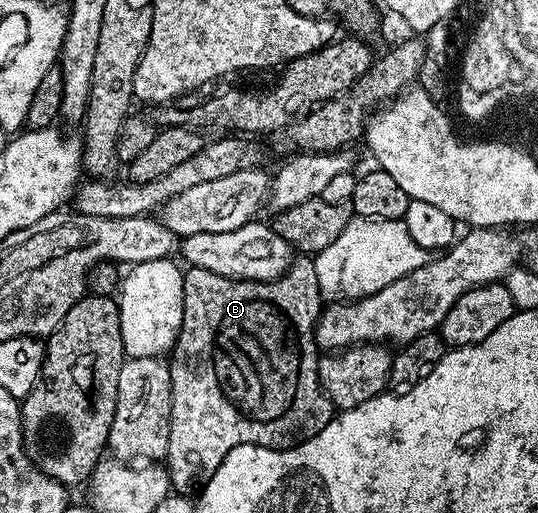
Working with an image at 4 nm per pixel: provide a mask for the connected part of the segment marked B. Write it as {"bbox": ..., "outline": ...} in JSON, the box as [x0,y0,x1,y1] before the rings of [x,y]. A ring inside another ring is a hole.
{"bbox":[165,255,333,494],"outline":[[[299,255],[275,281],[235,280],[225,275],[213,274],[209,270],[188,268],[184,279],[184,317],[181,319],[179,335],[175,346],[169,353],[171,367],[171,430],[169,447],[165,458],[165,468],[171,477],[174,492],[190,494],[191,489],[198,490],[207,484],[207,480],[221,467],[225,455],[238,445],[260,445],[270,449],[292,449],[300,441],[307,441],[317,435],[331,422],[333,406],[319,385],[319,359],[321,350],[315,344],[315,324],[325,305],[325,298],[317,283],[317,267],[307,255]]]}

